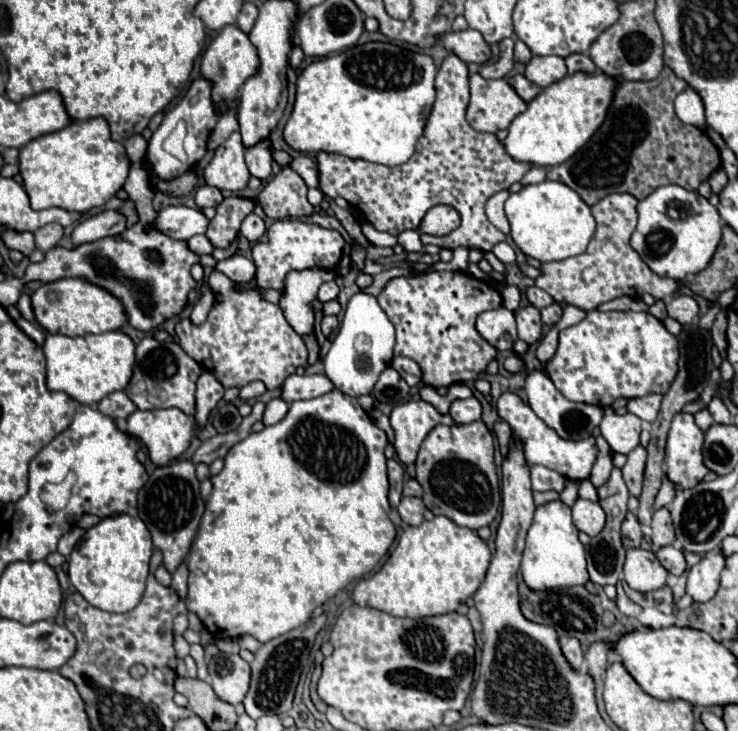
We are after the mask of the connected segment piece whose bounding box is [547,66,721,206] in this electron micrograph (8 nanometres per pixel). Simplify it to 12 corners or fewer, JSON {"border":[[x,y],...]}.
{"border":[[619,82],[603,126],[551,166],[589,206],[663,184],[721,166],[677,118],[687,82]]}

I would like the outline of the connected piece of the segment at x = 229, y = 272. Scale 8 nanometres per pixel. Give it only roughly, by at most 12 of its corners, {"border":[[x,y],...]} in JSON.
{"border":[[243,254],[219,262],[217,270],[237,284],[255,276],[255,264]]}

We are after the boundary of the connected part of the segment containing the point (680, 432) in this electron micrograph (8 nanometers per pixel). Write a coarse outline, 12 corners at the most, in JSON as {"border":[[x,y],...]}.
{"border":[[691,414],[673,418],[665,474],[677,490],[709,474],[703,430]]}

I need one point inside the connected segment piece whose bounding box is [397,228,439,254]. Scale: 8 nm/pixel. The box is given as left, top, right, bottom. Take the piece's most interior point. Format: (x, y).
(409, 240)

